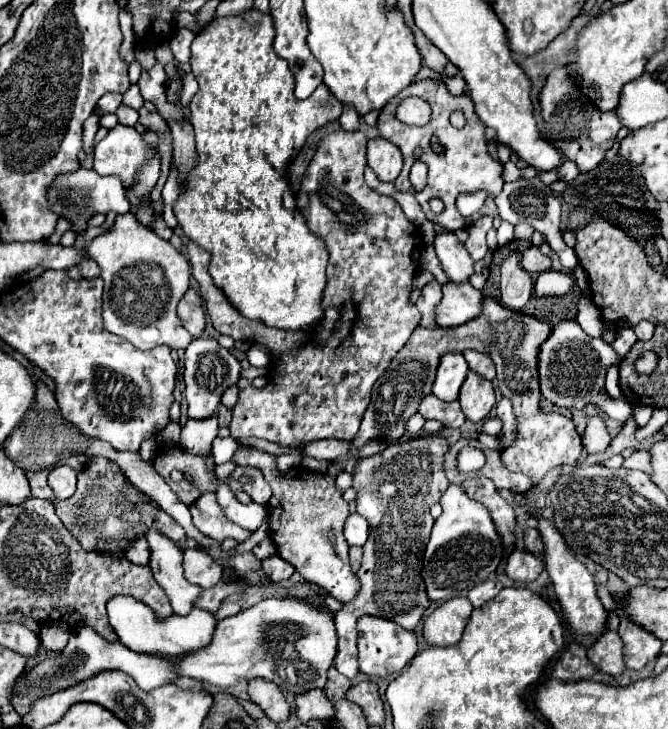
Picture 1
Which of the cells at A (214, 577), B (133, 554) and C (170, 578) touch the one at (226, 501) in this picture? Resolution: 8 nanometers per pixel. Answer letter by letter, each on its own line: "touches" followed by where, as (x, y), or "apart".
A: apart
B: apart
C: apart

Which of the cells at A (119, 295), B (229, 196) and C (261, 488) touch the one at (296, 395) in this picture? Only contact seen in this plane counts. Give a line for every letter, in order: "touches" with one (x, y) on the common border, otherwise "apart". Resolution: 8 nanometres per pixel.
A: touches (188, 261)
B: touches (231, 301)
C: apart

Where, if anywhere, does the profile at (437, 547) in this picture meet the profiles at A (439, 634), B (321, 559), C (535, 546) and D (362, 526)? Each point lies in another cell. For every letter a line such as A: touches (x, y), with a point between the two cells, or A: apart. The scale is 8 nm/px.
A: touches (453, 597)
B: apart
C: apart
D: apart

